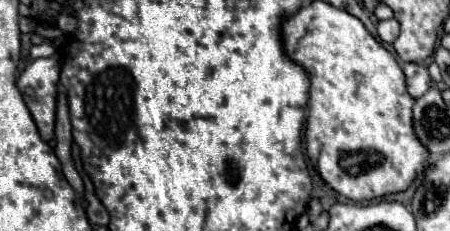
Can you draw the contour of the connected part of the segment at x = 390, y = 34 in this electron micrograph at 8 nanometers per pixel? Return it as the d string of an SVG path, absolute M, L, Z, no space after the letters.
M388 19L388 21L380 21L378 23L378 35L384 43L394 43L396 37L400 35L400 23L396 19Z

